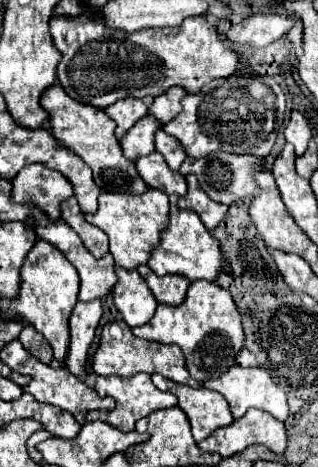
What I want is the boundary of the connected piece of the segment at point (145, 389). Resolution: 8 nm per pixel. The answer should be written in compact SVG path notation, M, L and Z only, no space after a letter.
M139 373L135 377L97 377L95 381L95 391L101 395L101 397L113 397L117 401L115 409L111 411L93 411L87 415L87 421L95 421L95 419L103 419L107 421L109 425L121 429L121 431L133 431L135 429L135 423L157 411L157 409L167 409L167 407L175 407L177 405L177 397L171 395L171 393L163 393L159 389L155 389L155 385L151 383L151 377L147 377L147 373Z

